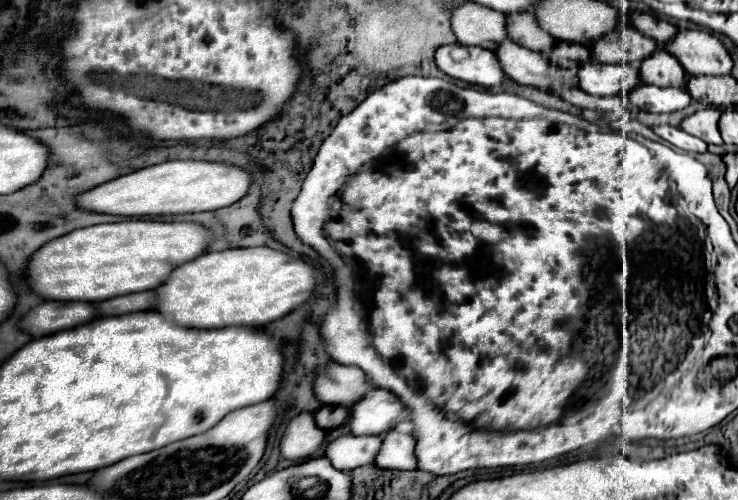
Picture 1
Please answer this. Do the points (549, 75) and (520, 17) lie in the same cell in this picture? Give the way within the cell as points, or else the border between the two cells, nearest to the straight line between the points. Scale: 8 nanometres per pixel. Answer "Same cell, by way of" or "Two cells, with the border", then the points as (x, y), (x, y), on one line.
Two cells, with the border (509, 39), (513, 40), (513, 42), (517, 42), (517, 44), (520, 44), (522, 47), (529, 48), (530, 51), (535, 51), (544, 54)

